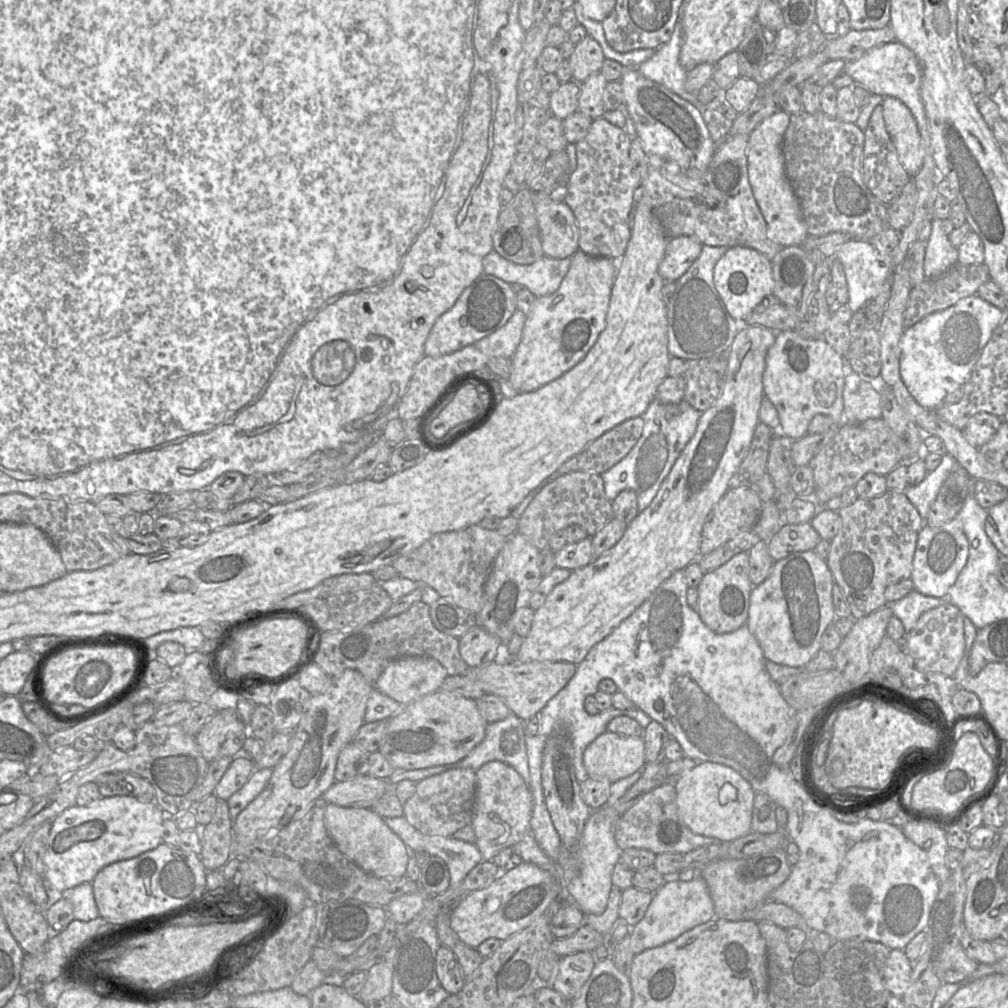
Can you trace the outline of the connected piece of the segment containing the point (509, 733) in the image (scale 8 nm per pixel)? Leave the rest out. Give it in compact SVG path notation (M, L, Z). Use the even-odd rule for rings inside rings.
M510 714L503 720L488 723L486 727L486 734L482 742L479 743L465 758L461 759L460 761L417 770L395 771L389 777L388 781L392 784L397 784L403 780L419 782L422 779L440 774L451 769L471 768L474 771L477 771L481 766L490 761L501 761L514 768L529 784L530 773L526 748L525 723L525 720L517 717L514 714Z

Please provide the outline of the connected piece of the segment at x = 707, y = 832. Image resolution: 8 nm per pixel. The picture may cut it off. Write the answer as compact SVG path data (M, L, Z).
M701 762L674 783L678 815L695 834L730 842L751 832L755 790L738 772L723 764Z

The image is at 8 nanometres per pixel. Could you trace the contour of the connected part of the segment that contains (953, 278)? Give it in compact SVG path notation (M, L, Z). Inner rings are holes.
M956 263L942 275L928 278L913 286L904 312L904 327L909 328L925 316L946 309L960 299L977 293L979 287L991 280L986 264L963 265Z

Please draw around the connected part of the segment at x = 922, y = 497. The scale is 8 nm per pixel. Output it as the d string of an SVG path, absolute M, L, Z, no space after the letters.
M944 452L940 464L934 471L927 473L923 481L917 486L907 486L903 491L903 494L915 506L923 519L926 519L928 516L931 505L954 465L954 458Z

